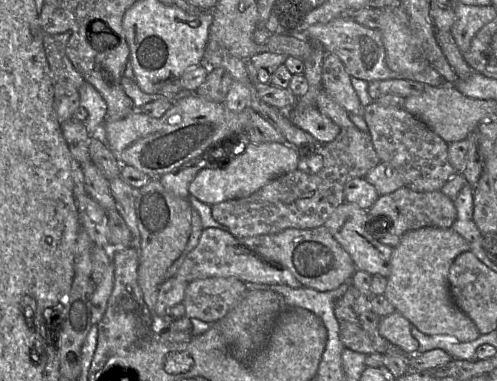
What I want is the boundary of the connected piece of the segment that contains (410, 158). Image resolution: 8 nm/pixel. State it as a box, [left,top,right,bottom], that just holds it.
[363,101,456,192]

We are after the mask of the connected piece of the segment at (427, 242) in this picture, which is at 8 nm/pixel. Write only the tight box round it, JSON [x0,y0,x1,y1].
[383,227,480,342]

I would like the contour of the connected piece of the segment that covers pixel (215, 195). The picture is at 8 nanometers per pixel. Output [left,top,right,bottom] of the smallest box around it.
[189,143,298,206]

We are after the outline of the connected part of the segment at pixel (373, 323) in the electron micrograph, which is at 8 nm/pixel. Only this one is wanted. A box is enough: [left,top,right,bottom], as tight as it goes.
[334,285,413,360]

